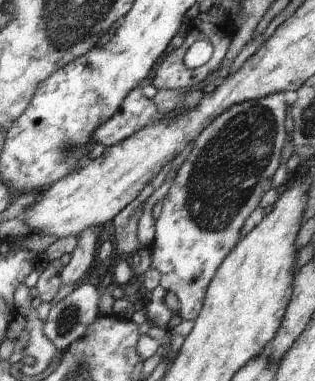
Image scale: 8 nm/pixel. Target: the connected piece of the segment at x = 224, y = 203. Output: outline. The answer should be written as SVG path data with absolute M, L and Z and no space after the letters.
M285 93L271 94L259 100L249 100L231 106L217 116L194 140L193 150L181 164L171 187L163 199L163 207L155 222L153 244L148 248L151 267L160 272L160 285L175 292L181 308L178 315L183 320L195 320L203 308L206 288L227 254L241 239L241 228L245 220L259 206L281 160L287 118Z

